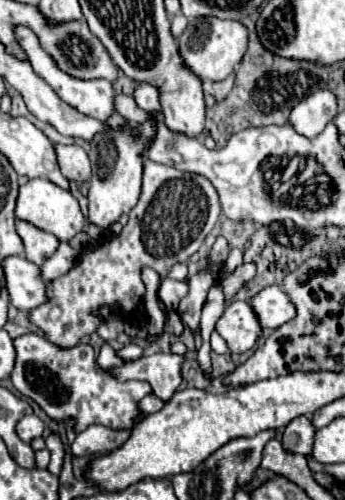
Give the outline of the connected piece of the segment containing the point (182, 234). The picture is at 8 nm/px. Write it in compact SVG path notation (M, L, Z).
M147 159L143 191L139 203L129 211L129 223L119 235L113 235L81 253L81 263L77 263L69 275L53 279L49 283L49 299L41 307L27 311L29 321L57 347L75 347L83 335L95 333L103 321L95 315L101 307L117 307L123 319L141 323L145 309L145 283L141 279L141 269L151 267L161 279L167 279L173 265L187 265L189 257L203 245L213 229L219 213L219 197L209 179Z

